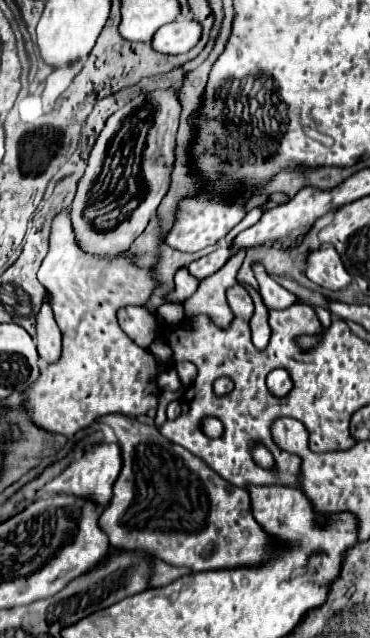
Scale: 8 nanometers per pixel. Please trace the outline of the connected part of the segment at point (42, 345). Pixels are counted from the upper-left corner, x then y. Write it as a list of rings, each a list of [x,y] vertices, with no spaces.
[[[47,300],[37,314],[37,350],[39,356],[49,364],[57,362],[57,358],[61,356],[61,332],[53,320],[53,312]]]

